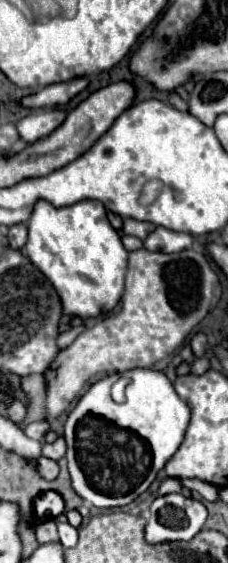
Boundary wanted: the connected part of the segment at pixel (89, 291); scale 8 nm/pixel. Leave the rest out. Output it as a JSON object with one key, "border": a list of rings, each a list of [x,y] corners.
{"border":[[[37,200],[27,228],[29,240],[23,250],[57,288],[63,312],[91,318],[115,308],[123,294],[127,252],[117,230],[109,224],[103,204],[97,204],[97,200],[81,200],[69,208],[53,208],[47,200]]]}

